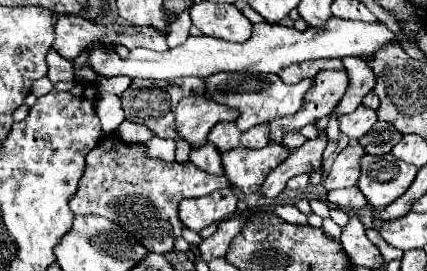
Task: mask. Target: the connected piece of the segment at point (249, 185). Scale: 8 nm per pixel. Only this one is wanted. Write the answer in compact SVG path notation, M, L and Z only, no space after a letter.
M267 144L261 150L235 148L233 152L223 152L223 172L229 178L231 186L243 194L257 194L265 176L277 168L289 150L281 144Z

